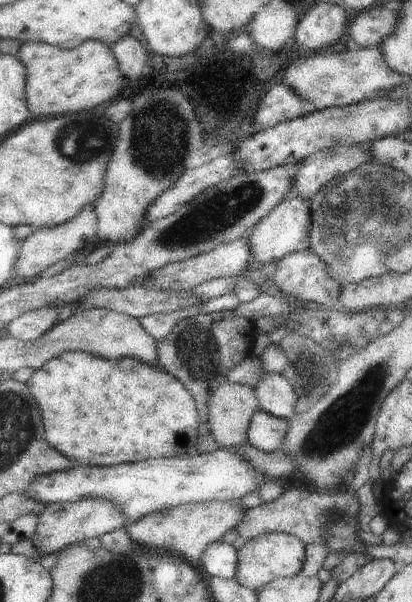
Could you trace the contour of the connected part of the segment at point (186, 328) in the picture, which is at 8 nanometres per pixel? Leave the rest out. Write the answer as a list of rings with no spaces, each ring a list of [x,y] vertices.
[[[233,311],[197,314],[179,321],[171,332],[156,345],[158,363],[174,375],[195,400],[199,422],[210,418],[210,399],[225,381],[226,373],[243,358],[252,355],[257,327],[248,319],[240,318]]]

